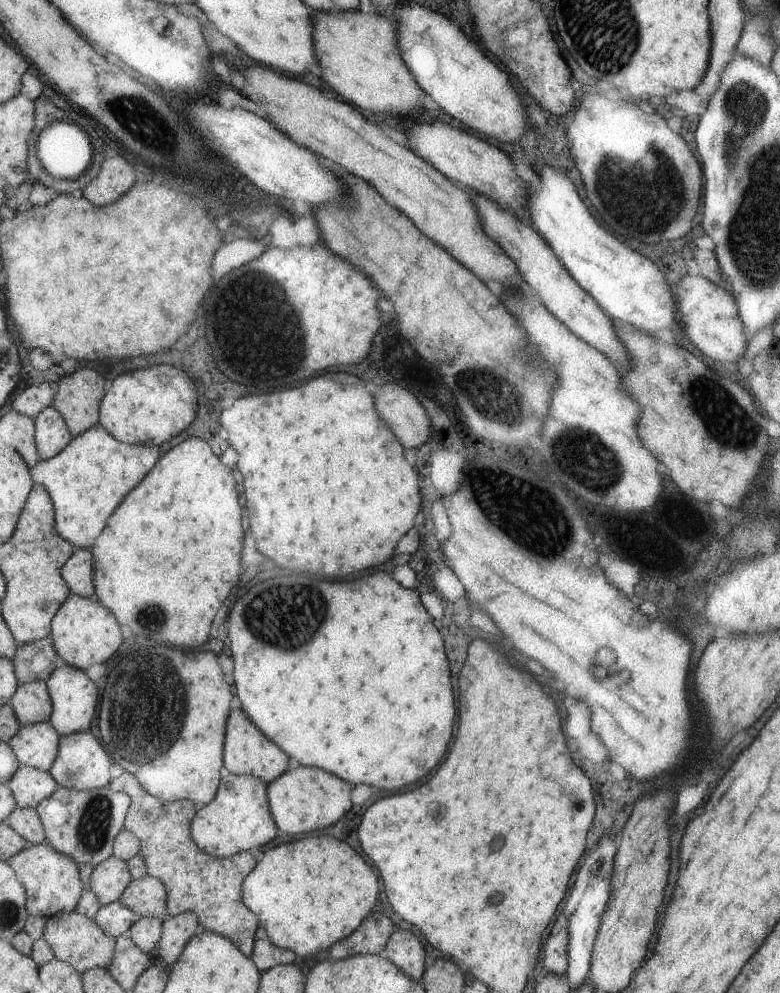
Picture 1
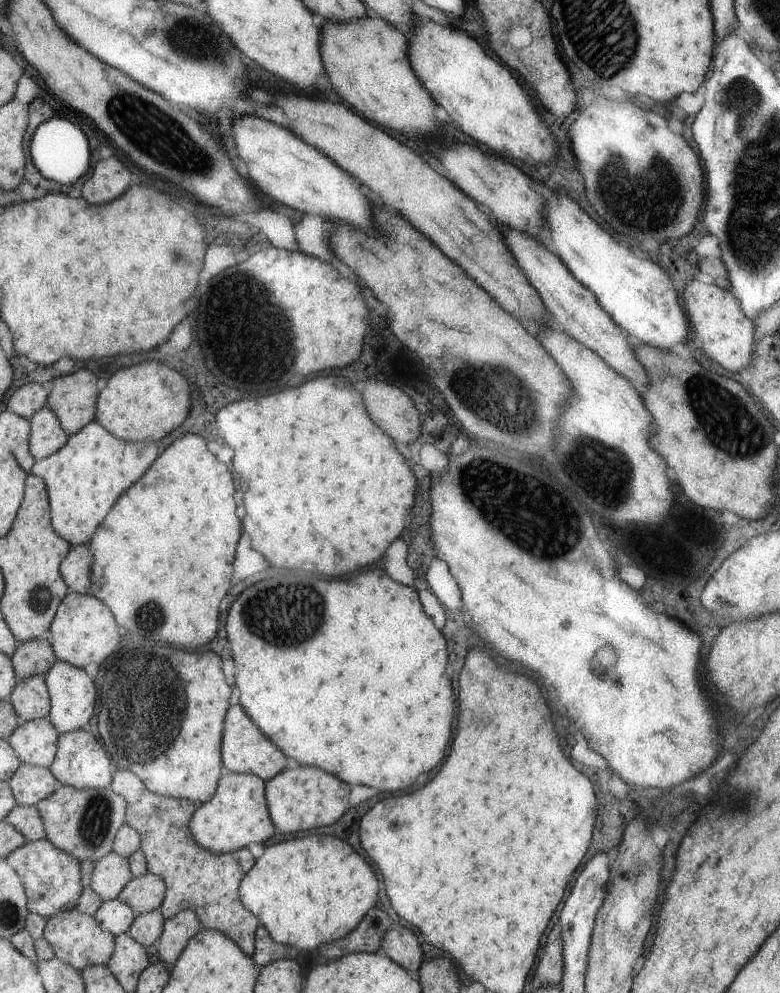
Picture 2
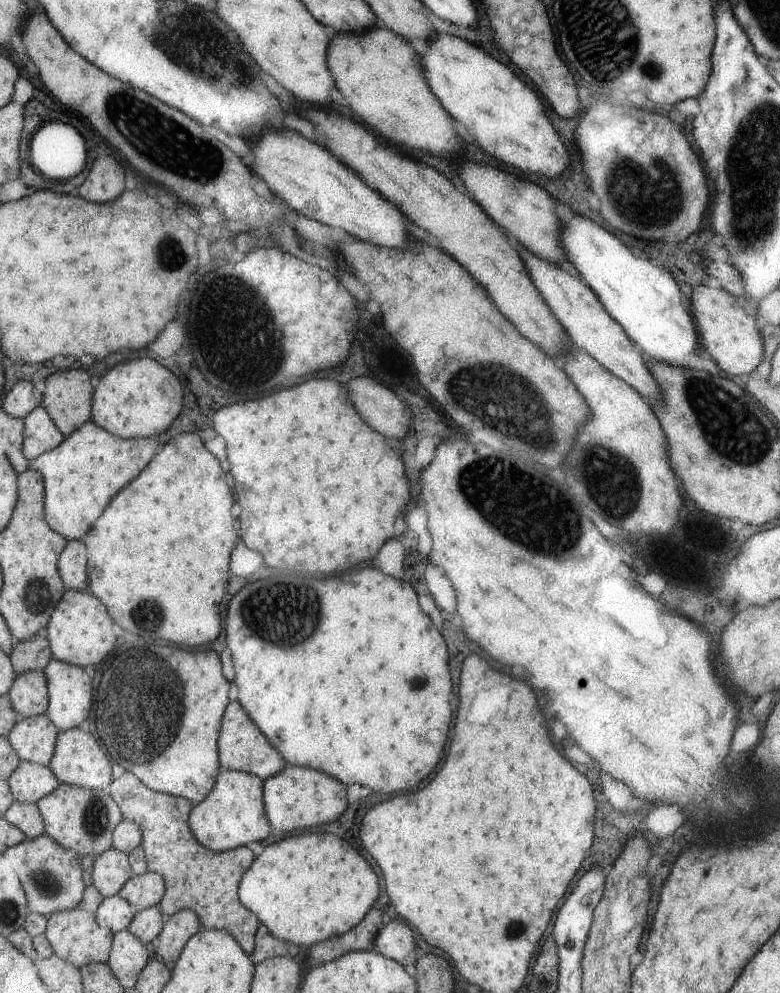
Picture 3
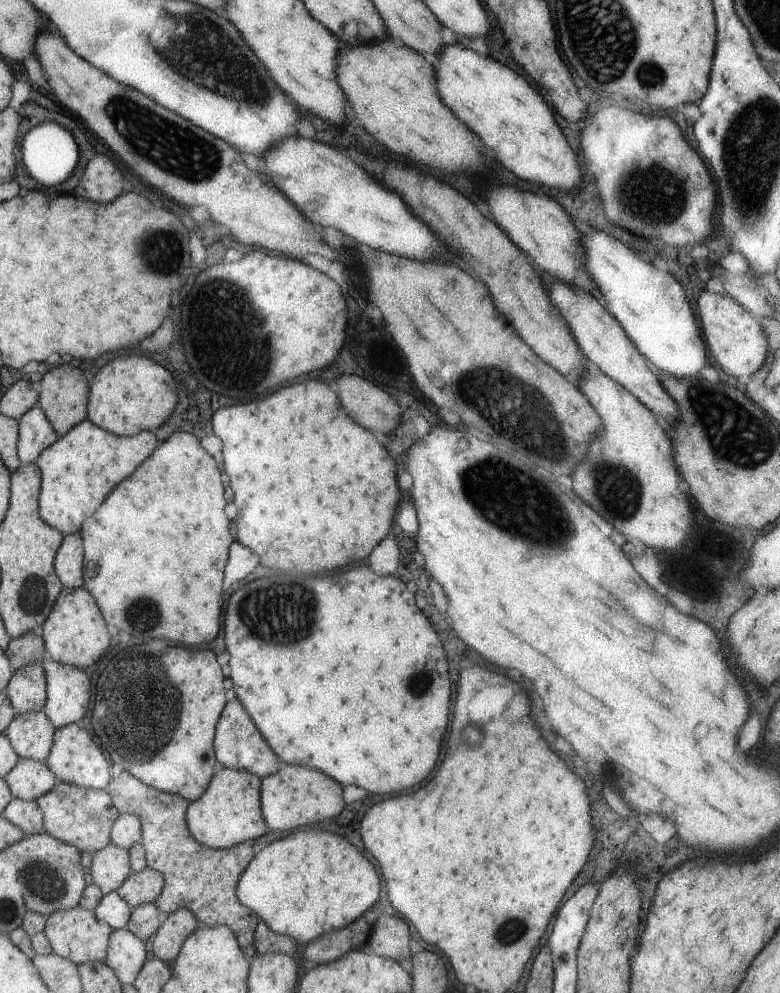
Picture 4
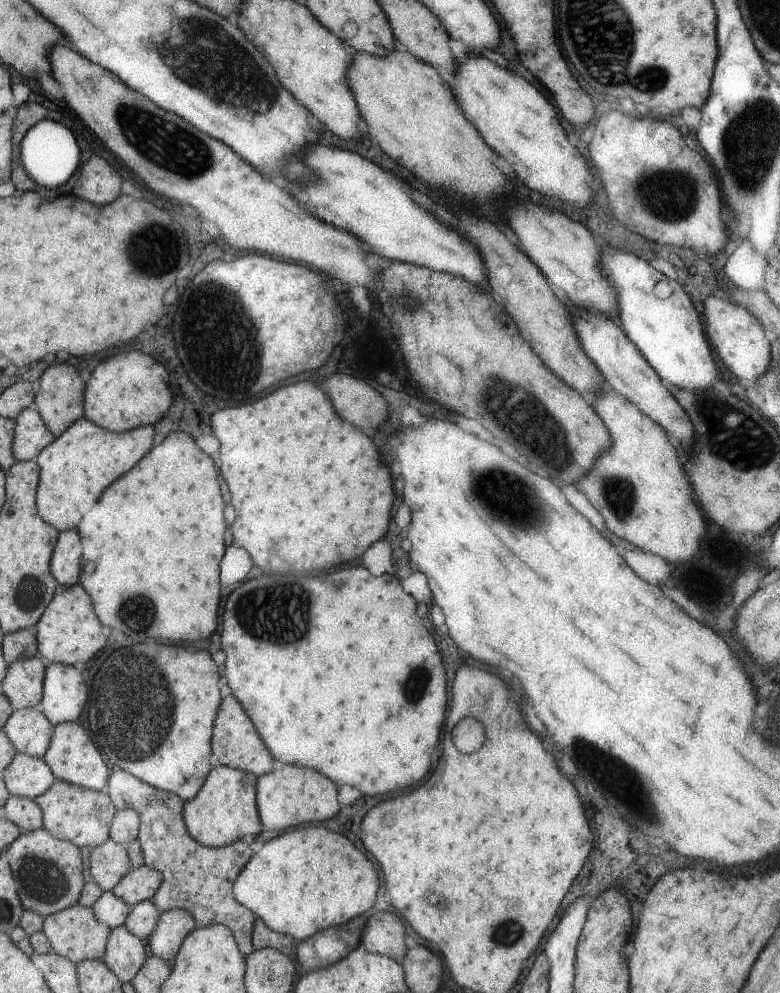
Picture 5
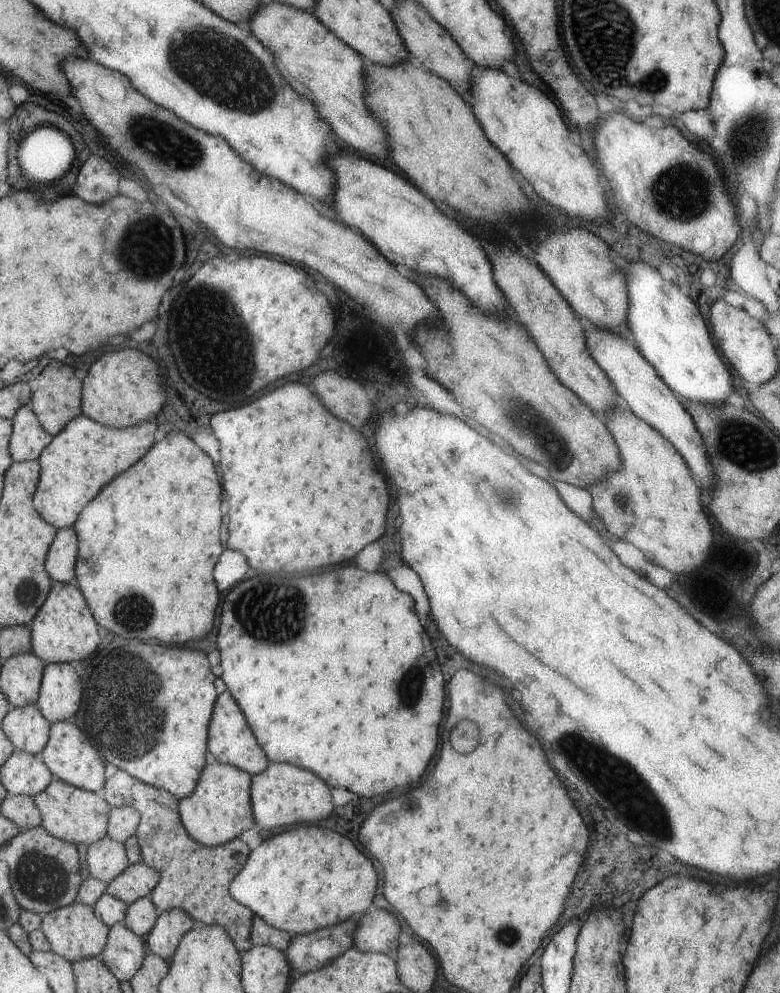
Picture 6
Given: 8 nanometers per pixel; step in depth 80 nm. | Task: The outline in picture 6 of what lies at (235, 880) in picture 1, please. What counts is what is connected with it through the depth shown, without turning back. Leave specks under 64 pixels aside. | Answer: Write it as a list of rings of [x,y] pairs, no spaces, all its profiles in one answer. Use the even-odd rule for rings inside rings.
[[[117,769],[114,774],[105,779],[103,798],[111,807],[133,807],[140,812],[140,823],[136,828],[135,835],[138,838],[142,862],[160,874],[160,879],[149,894],[151,902],[156,908],[156,914],[161,914],[167,909],[184,910],[197,925],[219,925],[225,929],[240,953],[249,950],[252,947],[250,928],[254,914],[246,906],[239,904],[228,891],[231,879],[241,870],[250,853],[247,845],[240,839],[231,839],[214,847],[199,844],[188,835],[181,824],[176,796],[141,782],[121,769]]]

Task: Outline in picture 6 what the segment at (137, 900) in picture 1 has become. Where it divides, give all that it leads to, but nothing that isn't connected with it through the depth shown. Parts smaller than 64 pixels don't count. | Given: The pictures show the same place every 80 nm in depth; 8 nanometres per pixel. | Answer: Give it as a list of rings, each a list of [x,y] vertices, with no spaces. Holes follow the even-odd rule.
[[[141,862],[127,868],[106,884],[106,893],[124,903],[131,904],[147,896],[160,879],[160,874]]]

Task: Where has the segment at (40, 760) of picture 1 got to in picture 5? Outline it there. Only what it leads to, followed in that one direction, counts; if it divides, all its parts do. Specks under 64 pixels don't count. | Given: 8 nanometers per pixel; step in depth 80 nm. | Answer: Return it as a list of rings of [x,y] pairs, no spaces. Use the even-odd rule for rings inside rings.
[[[17,709],[2,728],[17,753],[42,758],[52,735],[52,724],[38,709]]]

